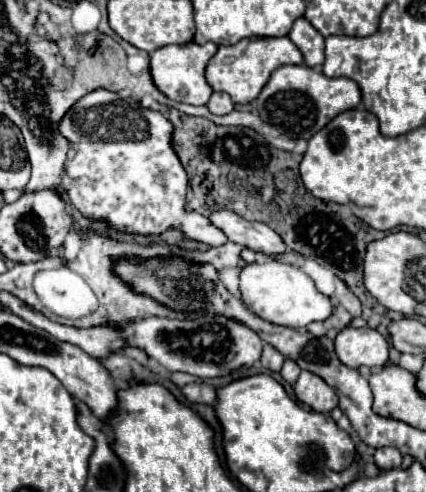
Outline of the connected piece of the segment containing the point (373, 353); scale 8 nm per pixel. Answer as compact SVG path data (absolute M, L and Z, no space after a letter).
M344 328L336 340L336 354L350 368L382 368L388 362L388 342L372 328Z

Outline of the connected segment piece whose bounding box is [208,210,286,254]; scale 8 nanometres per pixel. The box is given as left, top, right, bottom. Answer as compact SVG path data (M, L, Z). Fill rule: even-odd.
M214 210L208 216L210 224L226 234L230 242L236 242L244 248L262 252L262 254L282 254L286 244L282 238L262 222L248 222L230 210Z

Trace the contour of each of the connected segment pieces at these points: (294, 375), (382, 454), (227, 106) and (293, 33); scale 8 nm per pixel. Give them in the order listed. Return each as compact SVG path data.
M286 360L280 374L282 374L282 378L284 378L288 384L294 384L294 382L298 380L298 376L300 376L300 368L298 368L298 364L294 364L294 360Z
M378 448L374 454L376 464L382 470L390 470L390 468L400 468L402 464L402 454L398 452L398 448Z
M214 92L206 106L208 106L208 110L210 110L212 114L216 114L216 116L224 116L224 114L230 114L230 112L234 110L234 104L232 104L230 96L224 94L224 92Z
M298 18L294 22L288 38L302 52L306 66L316 68L324 62L324 36L306 18Z

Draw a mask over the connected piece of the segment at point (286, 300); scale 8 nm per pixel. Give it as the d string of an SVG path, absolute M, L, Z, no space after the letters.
M276 260L248 264L240 272L240 290L244 302L260 318L288 328L306 328L312 322L324 322L332 316L332 300L318 292L314 280L302 270Z

